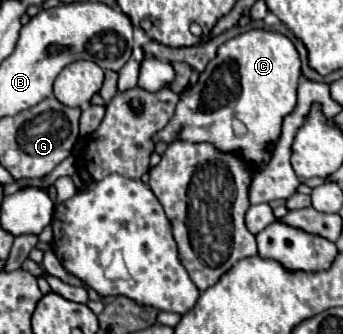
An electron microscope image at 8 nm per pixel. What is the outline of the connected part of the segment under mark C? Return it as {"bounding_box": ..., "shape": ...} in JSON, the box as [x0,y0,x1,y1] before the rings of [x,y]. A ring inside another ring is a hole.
{"bounding_box":[153,28,301,170],"shape":[[[251,28],[237,38],[219,46],[215,60],[207,64],[195,86],[181,94],[175,116],[155,134],[153,141],[173,142],[175,138],[191,142],[213,142],[219,150],[241,150],[243,158],[257,162],[263,170],[271,158],[265,152],[269,142],[277,142],[283,116],[291,114],[297,104],[297,82],[301,76],[301,58],[293,42],[261,28]],[[233,120],[241,120],[247,128],[243,136],[233,132]]]}

